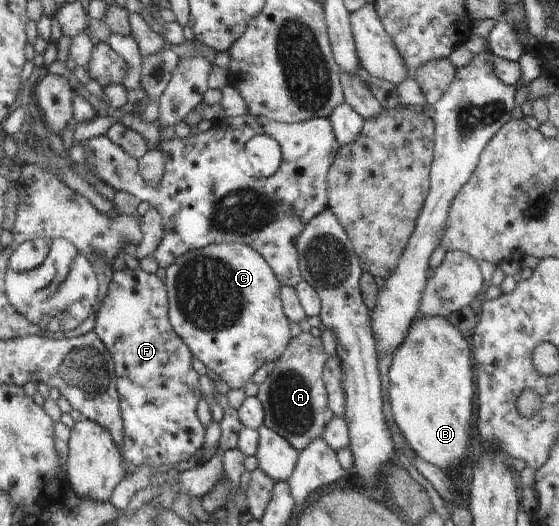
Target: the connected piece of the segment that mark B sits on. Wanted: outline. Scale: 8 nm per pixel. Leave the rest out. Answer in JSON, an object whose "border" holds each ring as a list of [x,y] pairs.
{"border":[[[423,316],[414,318],[407,330],[403,343],[392,355],[389,377],[389,397],[393,419],[401,429],[409,448],[428,461],[440,467],[445,473],[453,473],[465,463],[465,452],[471,437],[471,419],[473,419],[473,367],[471,349],[468,340],[445,316]]]}

